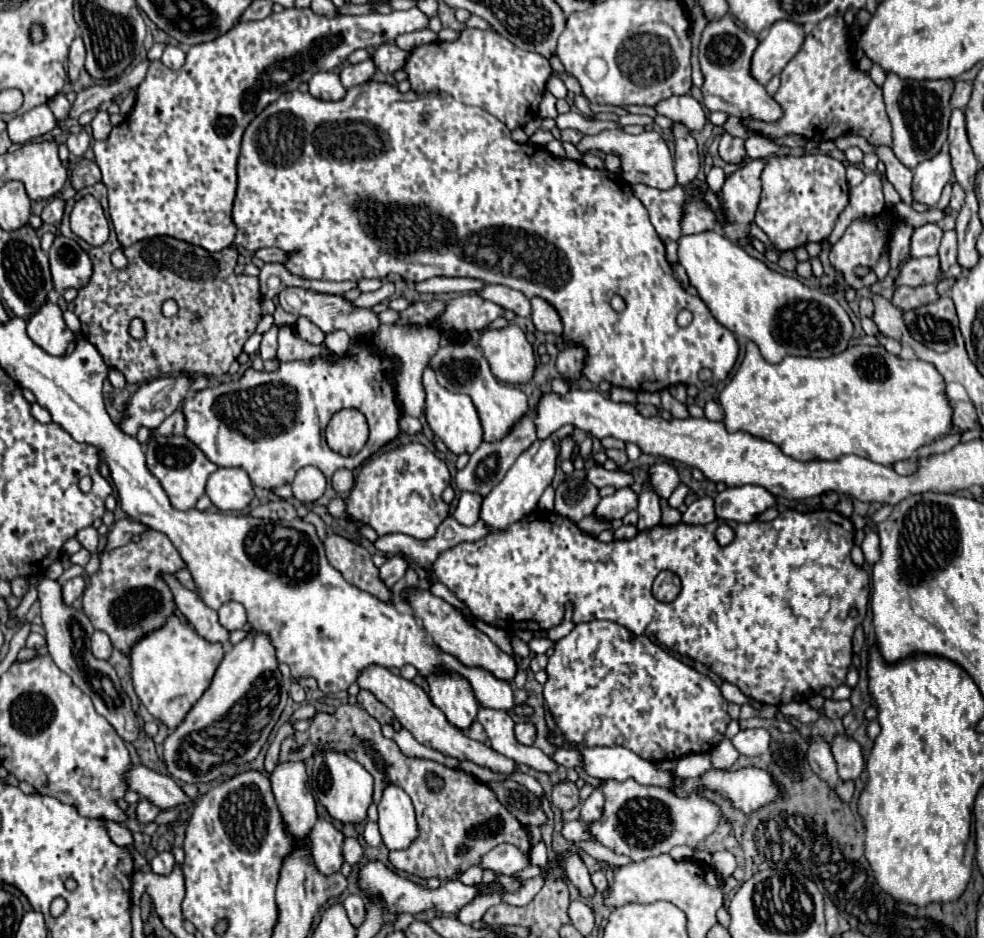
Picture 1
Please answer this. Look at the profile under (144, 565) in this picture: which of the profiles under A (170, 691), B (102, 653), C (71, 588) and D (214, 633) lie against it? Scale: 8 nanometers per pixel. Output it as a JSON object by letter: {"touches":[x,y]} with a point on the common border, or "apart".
{"A":{"touches":[148,632]},"B":{"touches":[106,635]},"C":{"touches":[85,586]},"D":{"touches":[167,585]}}

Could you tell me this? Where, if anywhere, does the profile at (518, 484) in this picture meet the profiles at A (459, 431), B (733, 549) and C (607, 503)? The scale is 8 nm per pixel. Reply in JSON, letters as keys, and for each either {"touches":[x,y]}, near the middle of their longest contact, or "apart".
{"A":"apart","B":{"touches":[514,522]},"C":"apart"}

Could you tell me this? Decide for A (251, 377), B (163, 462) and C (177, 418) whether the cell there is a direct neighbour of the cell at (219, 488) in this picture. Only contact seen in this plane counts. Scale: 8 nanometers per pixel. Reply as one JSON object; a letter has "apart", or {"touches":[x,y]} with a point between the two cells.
{"A":{"touches":[242,469]},"B":{"touches":[206,480]},"C":"apart"}

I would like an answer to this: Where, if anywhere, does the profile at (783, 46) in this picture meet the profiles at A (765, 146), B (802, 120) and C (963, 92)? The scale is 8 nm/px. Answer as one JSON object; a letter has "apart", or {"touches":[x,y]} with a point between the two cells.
{"A":"apart","B":{"touches":[795,53]},"C":"apart"}

